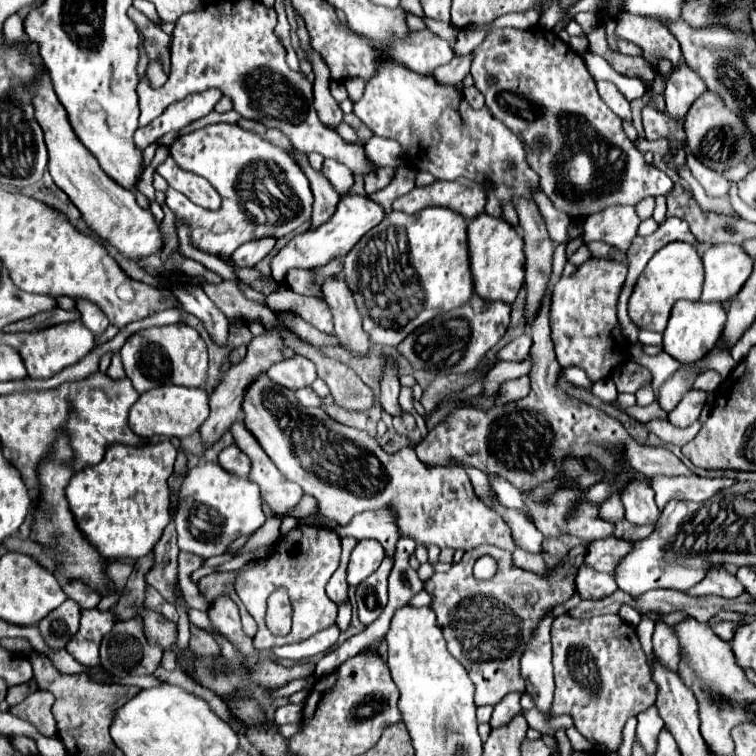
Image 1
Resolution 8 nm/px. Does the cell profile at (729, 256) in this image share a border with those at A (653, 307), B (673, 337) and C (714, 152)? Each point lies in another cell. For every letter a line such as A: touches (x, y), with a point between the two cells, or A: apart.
A: touches (703, 276)
B: touches (713, 301)
C: apart

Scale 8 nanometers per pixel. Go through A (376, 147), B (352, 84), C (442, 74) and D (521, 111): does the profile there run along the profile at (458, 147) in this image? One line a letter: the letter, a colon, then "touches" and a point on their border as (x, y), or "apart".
A: touches (397, 142)
B: touches (362, 93)
C: touches (442, 84)
D: touches (519, 140)

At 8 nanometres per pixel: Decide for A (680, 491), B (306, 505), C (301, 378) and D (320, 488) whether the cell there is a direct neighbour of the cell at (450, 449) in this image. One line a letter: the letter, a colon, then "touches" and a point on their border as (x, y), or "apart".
A: touches (667, 475)
B: apart
C: apart
D: touches (435, 465)

